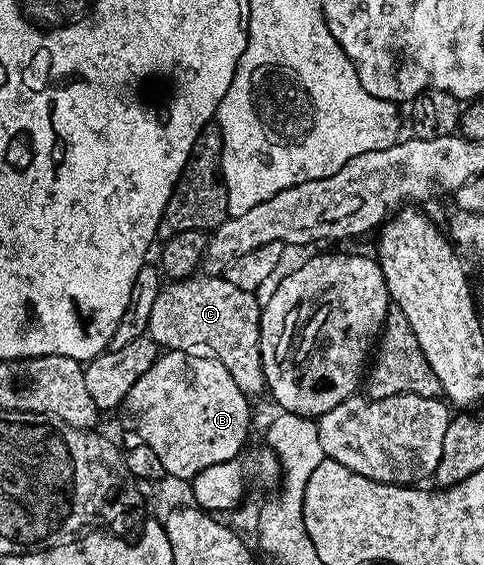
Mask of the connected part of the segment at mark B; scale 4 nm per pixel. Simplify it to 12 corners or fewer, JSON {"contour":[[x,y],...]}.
{"contour":[[165,350],[118,408],[165,476],[241,454],[249,396],[208,353]]}

